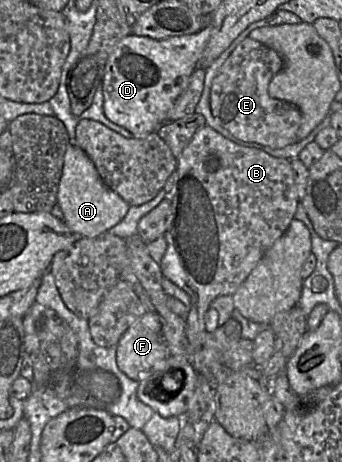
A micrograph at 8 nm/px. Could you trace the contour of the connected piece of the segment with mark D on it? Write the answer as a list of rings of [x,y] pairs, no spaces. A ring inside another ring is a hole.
[[[212,25],[191,35],[152,39],[129,35],[111,53],[101,82],[104,114],[111,122],[143,138],[166,122],[175,101],[186,89],[210,39]]]

